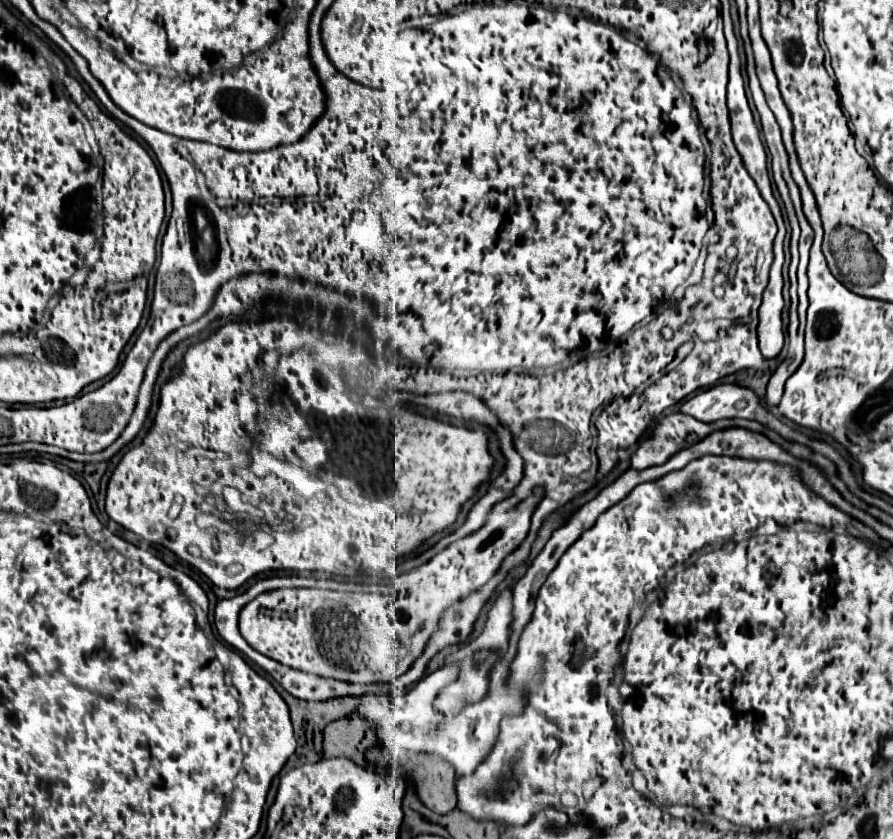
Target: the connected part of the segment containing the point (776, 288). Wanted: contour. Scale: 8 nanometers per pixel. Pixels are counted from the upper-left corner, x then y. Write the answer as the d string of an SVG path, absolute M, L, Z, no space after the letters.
M776 235L770 283L764 291L764 299L762 299L762 305L758 310L758 345L766 359L774 359L782 351L782 345L784 345L784 331L782 331L782 321L780 321L780 313L784 307L784 299L782 299L782 263L784 263L782 243L784 243L784 235Z

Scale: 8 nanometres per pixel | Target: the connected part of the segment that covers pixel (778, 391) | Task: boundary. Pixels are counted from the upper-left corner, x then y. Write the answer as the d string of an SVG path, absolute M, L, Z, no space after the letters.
M780 365L778 371L770 377L768 389L766 389L766 401L768 401L768 405L778 405L780 403L782 393L784 393L784 383L794 373L796 367L798 365Z

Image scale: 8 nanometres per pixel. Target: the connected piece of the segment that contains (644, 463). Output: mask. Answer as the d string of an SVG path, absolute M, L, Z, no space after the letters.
M670 413L670 415L666 415L666 417L658 423L654 435L652 435L650 439L646 439L646 441L640 443L640 447L636 449L636 453L634 453L632 461L630 461L630 467L632 467L632 469L646 469L646 467L652 467L652 465L662 465L662 463L666 463L674 453L678 453L678 451L682 451L682 449L686 449L686 447L698 443L702 437L710 435L712 431L726 429L726 427L747 428L766 435L772 441L780 445L785 444L782 436L755 420L734 418L720 419L720 421L714 421L714 423L702 423L702 421L698 421L698 419L694 419L694 417L686 415L686 413Z

